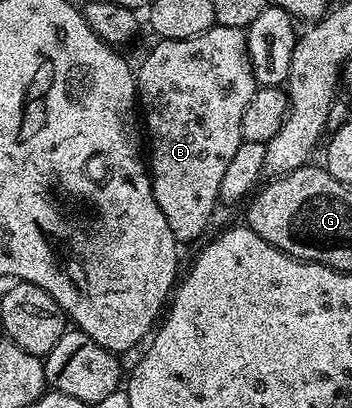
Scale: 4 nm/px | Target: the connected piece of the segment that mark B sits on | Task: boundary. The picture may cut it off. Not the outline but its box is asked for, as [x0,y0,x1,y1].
[137,24,256,246]

